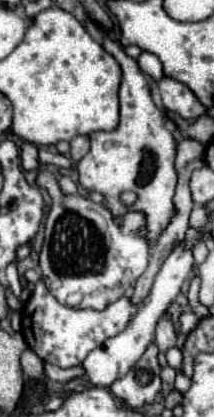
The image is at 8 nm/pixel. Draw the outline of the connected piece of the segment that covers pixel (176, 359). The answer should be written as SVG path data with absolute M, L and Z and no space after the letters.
M173 347L173 349L169 349L167 351L167 363L169 363L169 367L173 367L175 371L177 371L177 379L181 381L181 379L185 379L187 381L187 387L185 389L179 389L181 393L185 393L187 389L189 389L189 377L185 377L185 375L179 375L181 373L181 365L183 365L183 355L181 355L181 351L177 349L177 347Z

